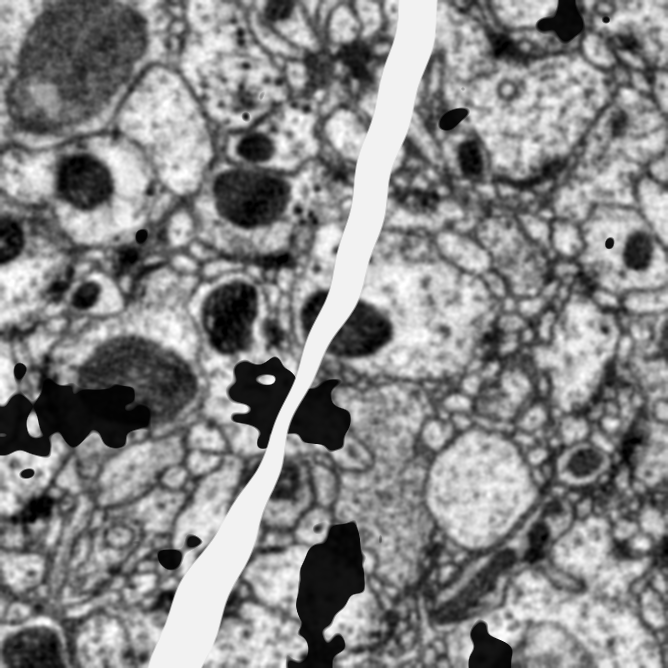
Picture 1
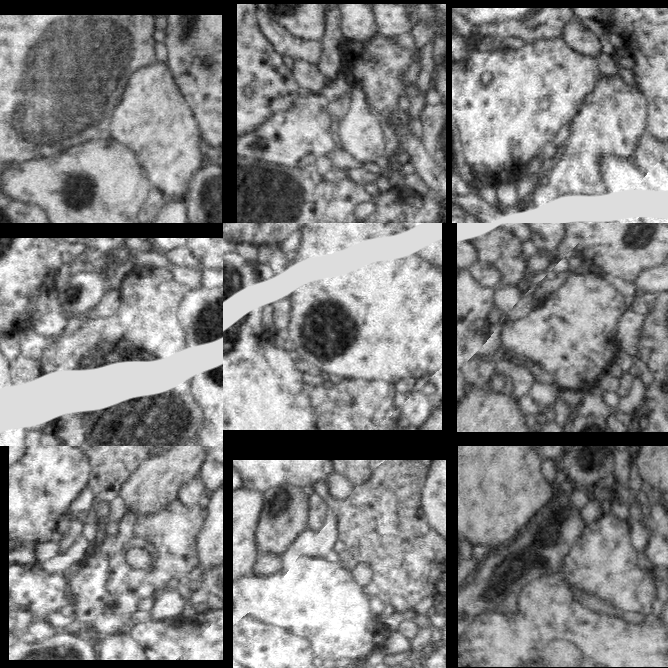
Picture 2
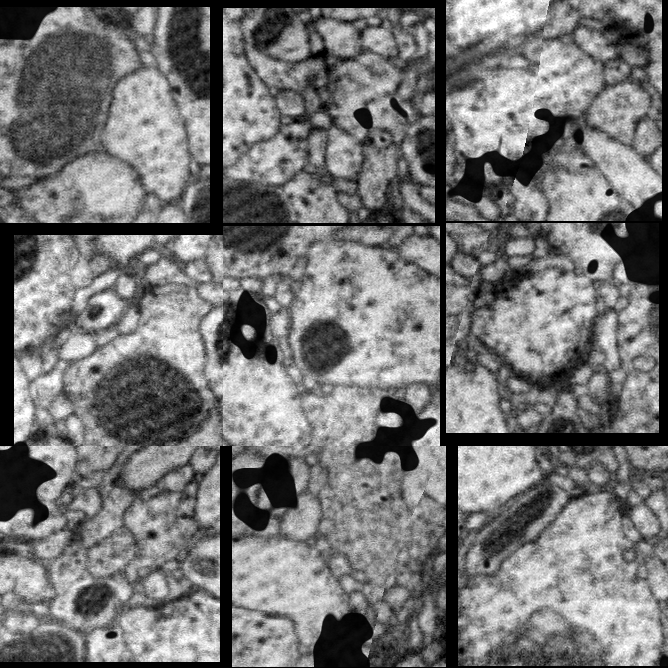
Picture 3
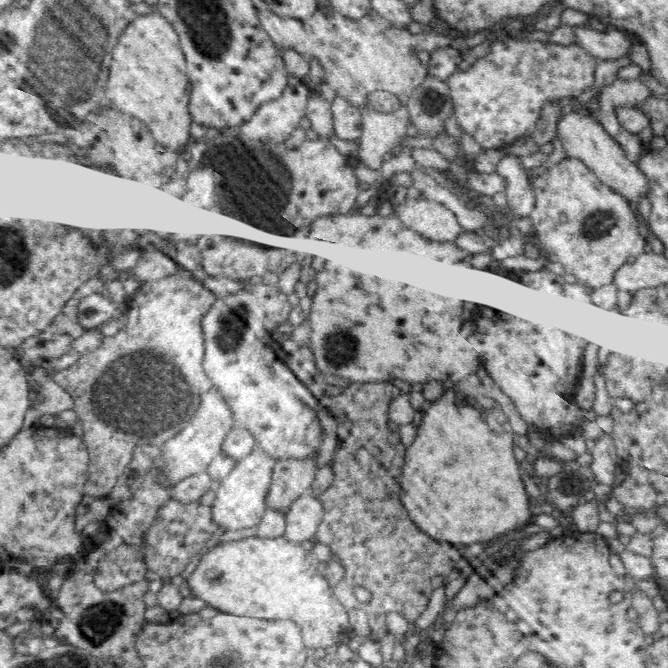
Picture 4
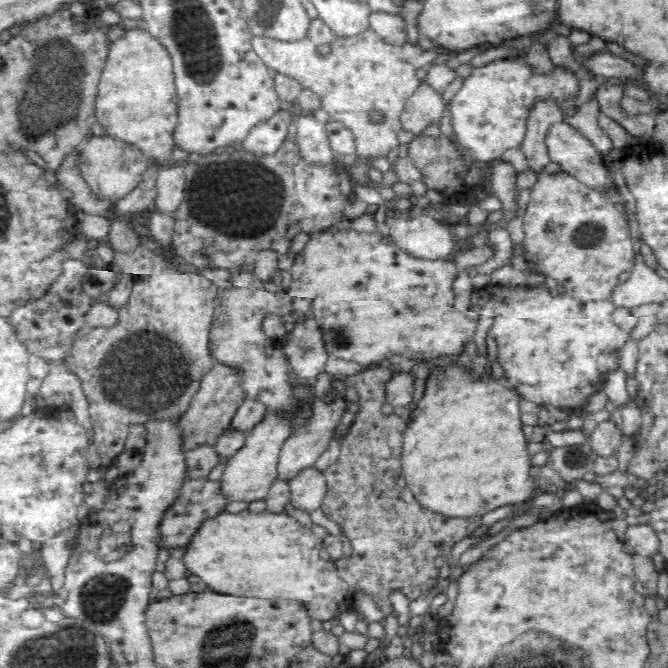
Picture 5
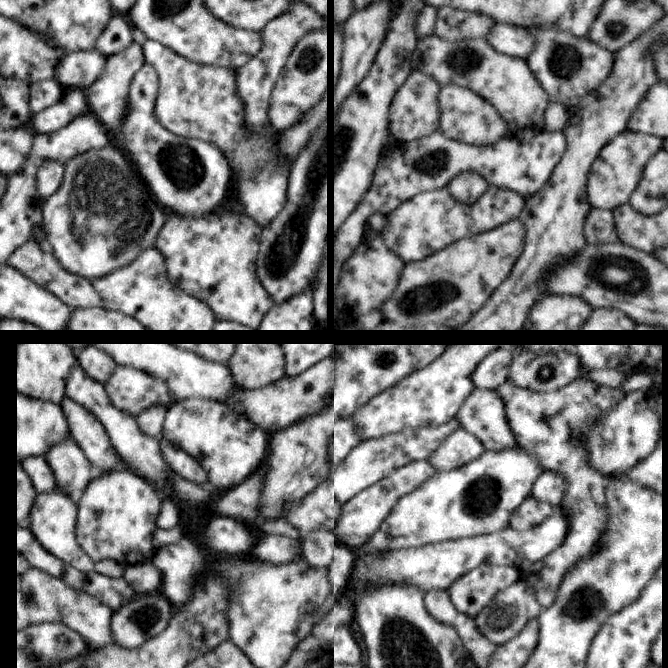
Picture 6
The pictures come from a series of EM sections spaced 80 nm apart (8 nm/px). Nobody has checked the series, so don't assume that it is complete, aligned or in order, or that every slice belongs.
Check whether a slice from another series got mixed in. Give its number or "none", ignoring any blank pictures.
6

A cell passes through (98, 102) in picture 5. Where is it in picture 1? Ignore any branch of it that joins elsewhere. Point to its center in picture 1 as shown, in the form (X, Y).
(162, 116)

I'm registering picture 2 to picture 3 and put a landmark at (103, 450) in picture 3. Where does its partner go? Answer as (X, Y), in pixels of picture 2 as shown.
(115, 460)

